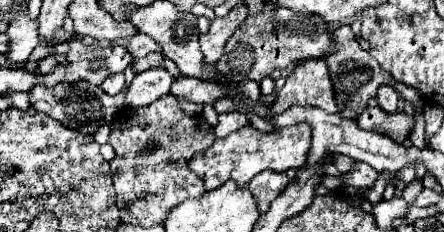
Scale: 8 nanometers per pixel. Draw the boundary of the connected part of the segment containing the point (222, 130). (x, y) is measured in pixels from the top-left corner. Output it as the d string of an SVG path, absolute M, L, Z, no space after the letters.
M229 111L229 113L221 113L221 115L219 115L219 123L217 123L217 127L215 127L213 131L215 131L217 137L227 137L229 133L245 127L247 123L249 123L249 121L247 121L247 117L245 117L243 113Z

